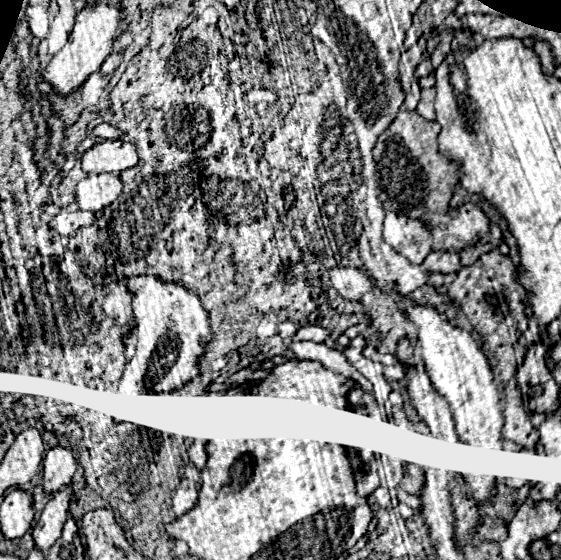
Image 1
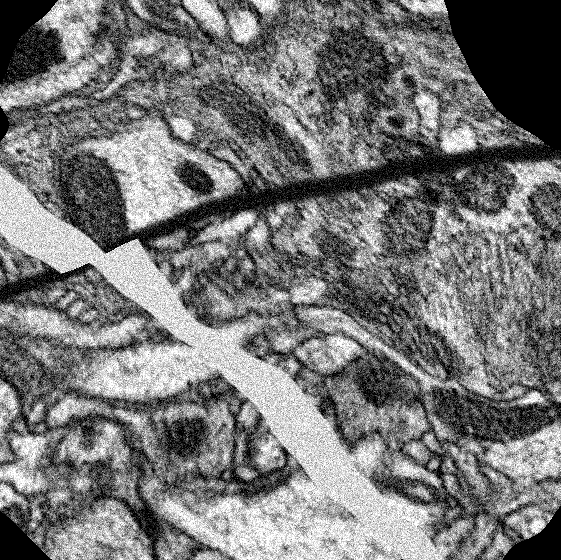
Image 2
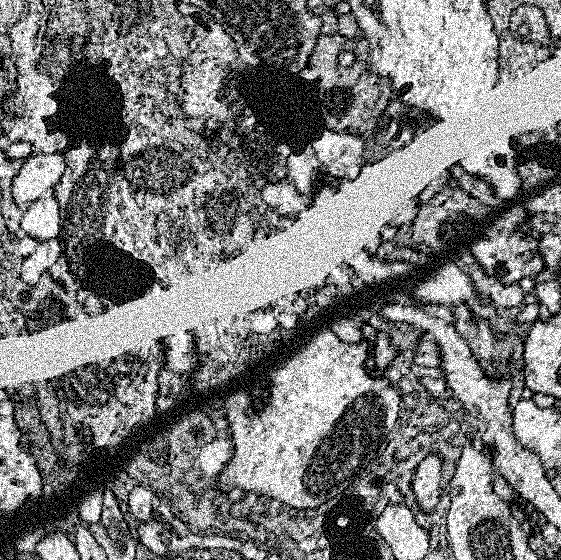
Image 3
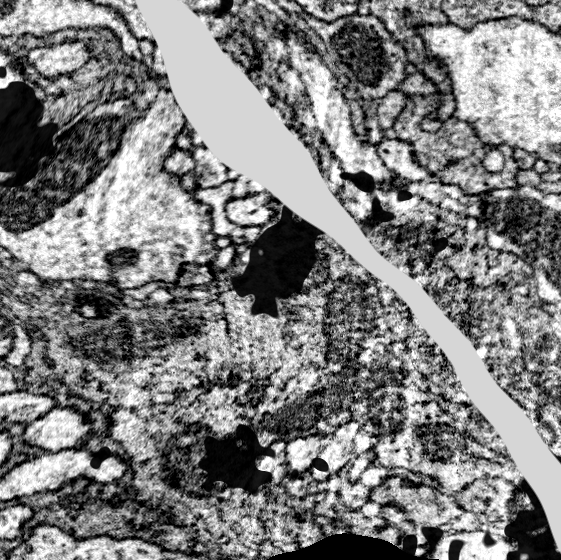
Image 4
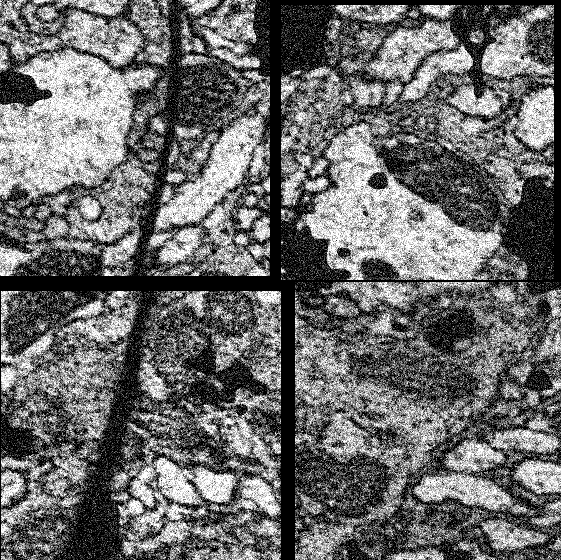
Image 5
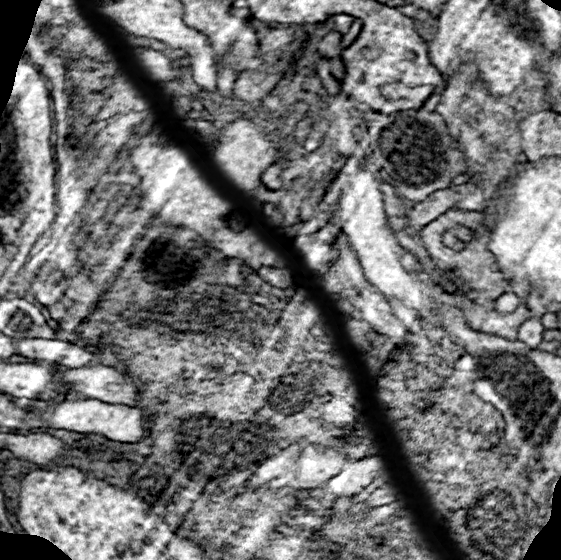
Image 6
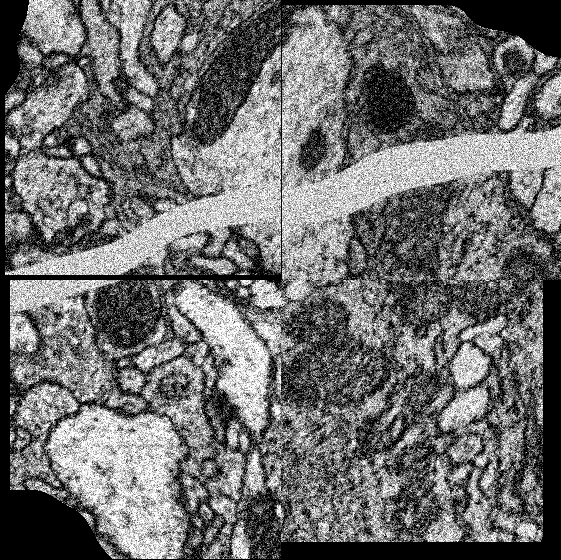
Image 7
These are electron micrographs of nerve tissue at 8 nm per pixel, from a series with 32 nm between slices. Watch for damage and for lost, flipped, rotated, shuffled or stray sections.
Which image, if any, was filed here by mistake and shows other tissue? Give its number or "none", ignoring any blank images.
none

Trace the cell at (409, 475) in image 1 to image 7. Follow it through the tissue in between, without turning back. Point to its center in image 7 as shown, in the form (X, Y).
(137, 121)

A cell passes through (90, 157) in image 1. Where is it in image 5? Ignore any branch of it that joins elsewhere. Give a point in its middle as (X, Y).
(174, 487)

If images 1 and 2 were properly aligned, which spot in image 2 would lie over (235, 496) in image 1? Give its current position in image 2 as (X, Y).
(172, 165)

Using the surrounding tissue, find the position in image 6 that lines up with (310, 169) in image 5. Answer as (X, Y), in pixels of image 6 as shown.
(277, 181)

